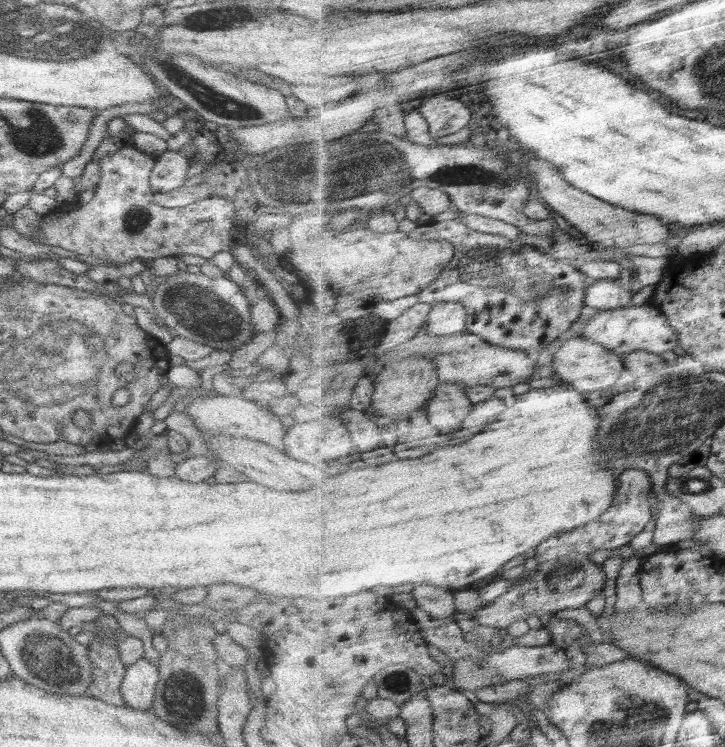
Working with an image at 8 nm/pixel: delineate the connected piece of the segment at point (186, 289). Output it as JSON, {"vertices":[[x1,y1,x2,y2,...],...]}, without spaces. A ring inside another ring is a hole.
{"vertices":[[178,271,164,278,164,282,155,290,152,303,157,315,172,329,173,334,211,346,214,350,240,348,256,334,252,326,251,305,227,276,208,278,202,273]]}

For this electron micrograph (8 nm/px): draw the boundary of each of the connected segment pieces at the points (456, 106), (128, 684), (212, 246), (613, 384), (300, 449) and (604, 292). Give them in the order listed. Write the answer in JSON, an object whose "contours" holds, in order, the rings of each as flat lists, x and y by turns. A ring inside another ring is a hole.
{"contours":[[[446,94,428,98,420,110,431,124,431,133,435,138,460,132,474,118,474,112,462,100,454,100]],[[143,656,126,667,120,687,126,706,138,710,152,708,159,668]],[[130,141,126,142,125,146,122,147,119,151,116,151,114,154,103,156,99,160,99,165,101,168,101,177,98,180,98,184,95,186,96,191,94,193,94,197,91,201,89,201,85,205,74,204,68,205,62,203,58,204,56,208,52,209,48,214,45,214,41,218,41,223,39,224,39,236,40,240,38,242,40,244,47,244,48,246,60,247,62,249,66,249,68,251,72,251,77,253,83,259,89,260,90,262,97,263,102,262,109,266,114,266,116,268,121,268,128,264,128,262,133,262,136,259,141,261,145,261,149,264,152,260,160,257,174,257,180,254,182,255,192,255,199,256,204,259,211,259,218,252,222,252,222,250,230,250,232,244,234,244,234,240,232,240,232,236,230,236,230,231,234,230,234,204,228,200,228,198,212,198,212,202,200,202,196,201,192,206,185,206,184,208,166,208,165,206,160,206,153,198,154,191,150,186,150,173,152,172,153,166,157,161,156,158,152,158,152,156,148,156,148,153,144,153,139,151,134,147]],[[586,337,560,340,559,352,556,353,553,365,557,370,556,377,584,394,619,388,622,375,627,372,622,355,616,354,605,344,594,342]],[[340,412,332,415,328,420,314,419,308,422,292,422,294,424,286,436,284,446,286,452,302,462,320,464,344,458,354,454,354,440,352,432,340,416],[336,436,336,440,334,440]],[[603,279,590,286,587,290,587,306,602,311,630,307,634,292,620,284,619,279]]]}

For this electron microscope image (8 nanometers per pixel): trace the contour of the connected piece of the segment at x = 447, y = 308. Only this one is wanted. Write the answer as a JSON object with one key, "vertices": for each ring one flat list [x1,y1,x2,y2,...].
{"vertices":[[440,302,433,308,425,331,446,336,466,330,469,310,461,302]]}

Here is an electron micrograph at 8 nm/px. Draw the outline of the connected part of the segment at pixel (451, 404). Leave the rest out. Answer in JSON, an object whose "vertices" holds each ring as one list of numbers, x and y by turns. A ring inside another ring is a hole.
{"vertices":[[454,381,438,386,437,393,426,407,432,426,441,432,452,433,463,427,475,402,464,392,464,386]]}

